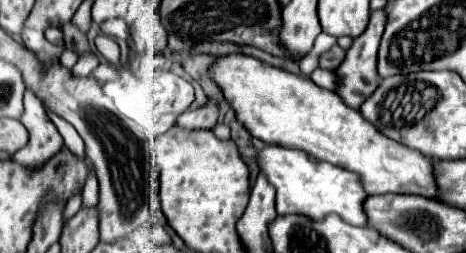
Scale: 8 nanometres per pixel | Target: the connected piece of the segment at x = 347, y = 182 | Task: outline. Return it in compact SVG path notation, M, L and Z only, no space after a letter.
M265 145L257 153L257 165L275 187L275 209L279 215L301 213L311 219L323 219L327 213L335 213L349 225L367 225L367 215L363 213L363 201L367 195L355 173L317 161L299 149L283 145Z

